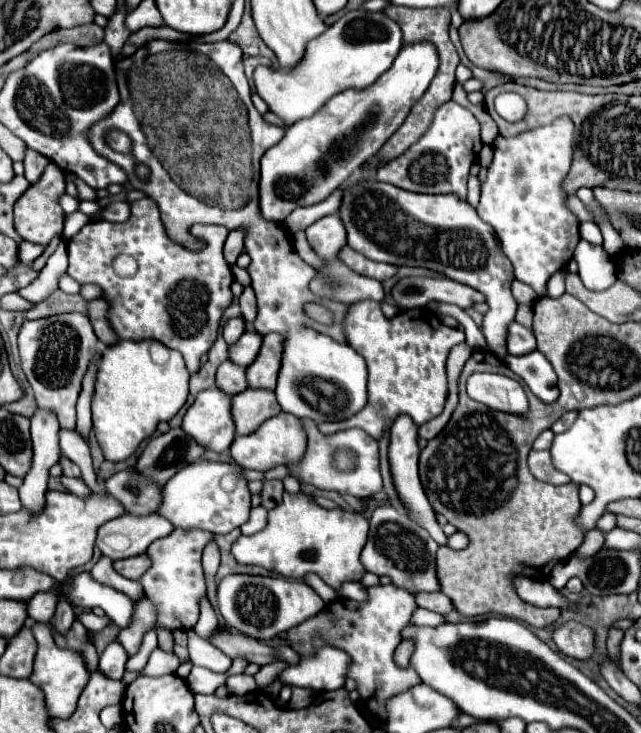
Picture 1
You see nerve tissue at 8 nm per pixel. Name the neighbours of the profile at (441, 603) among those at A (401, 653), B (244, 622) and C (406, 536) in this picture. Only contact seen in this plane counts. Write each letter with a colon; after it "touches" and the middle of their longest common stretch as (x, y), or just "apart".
A: apart
B: apart
C: touches (426, 591)

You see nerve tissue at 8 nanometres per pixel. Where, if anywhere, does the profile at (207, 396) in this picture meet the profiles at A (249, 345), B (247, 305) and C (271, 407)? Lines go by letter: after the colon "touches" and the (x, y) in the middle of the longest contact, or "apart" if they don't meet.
A: apart
B: apart
C: touches (232, 416)

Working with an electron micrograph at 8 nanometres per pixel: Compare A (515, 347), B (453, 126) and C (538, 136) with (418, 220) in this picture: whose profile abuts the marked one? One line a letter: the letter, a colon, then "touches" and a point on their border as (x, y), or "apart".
A: touches (505, 337)
B: touches (418, 192)
C: touches (497, 239)

